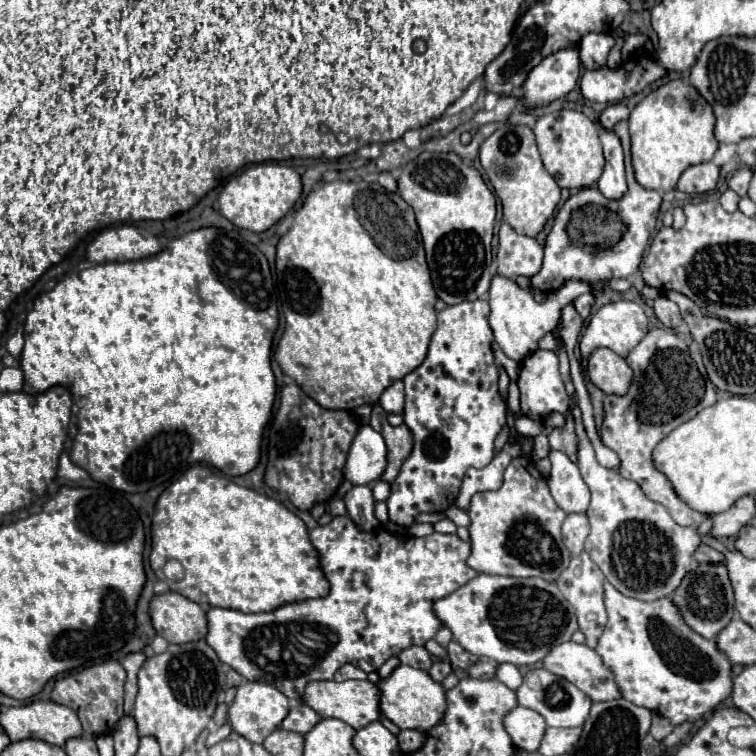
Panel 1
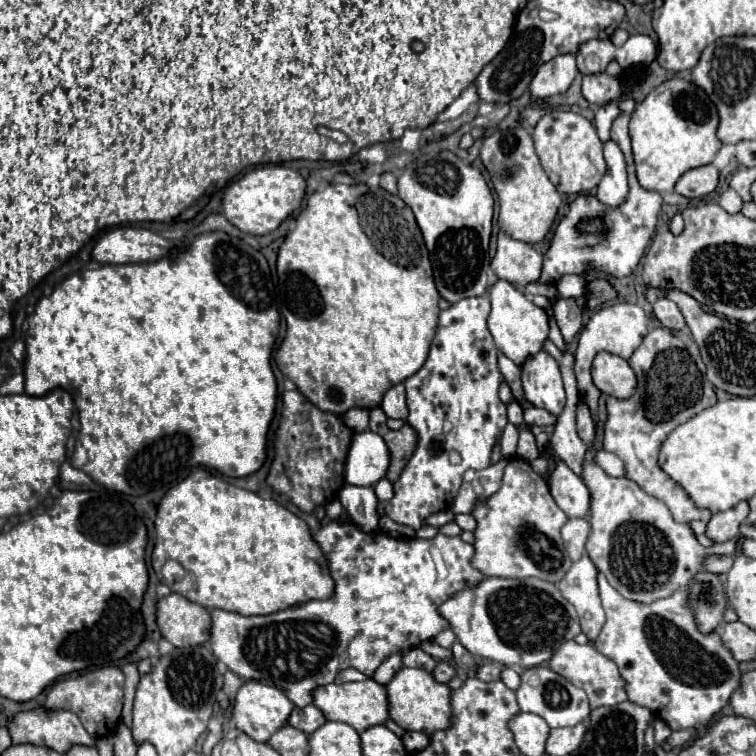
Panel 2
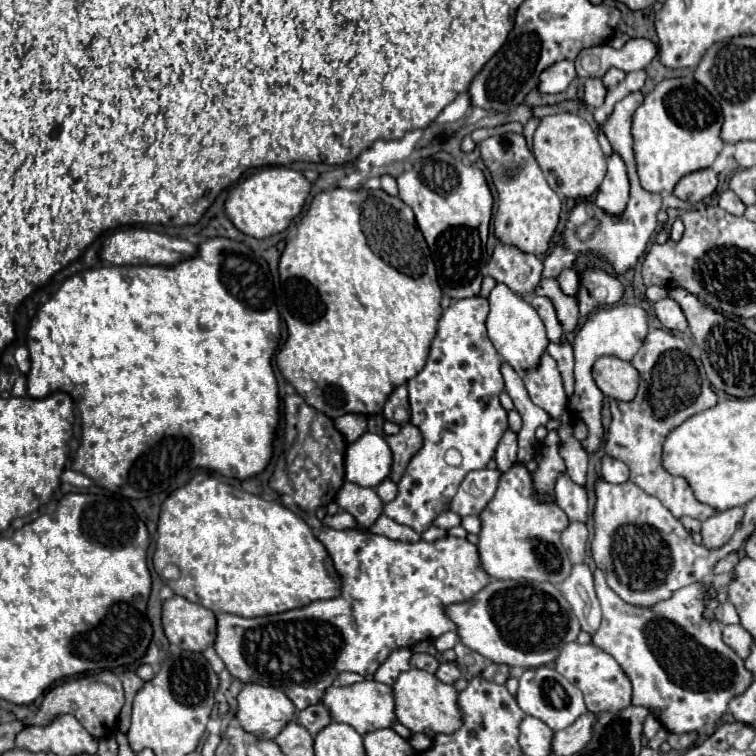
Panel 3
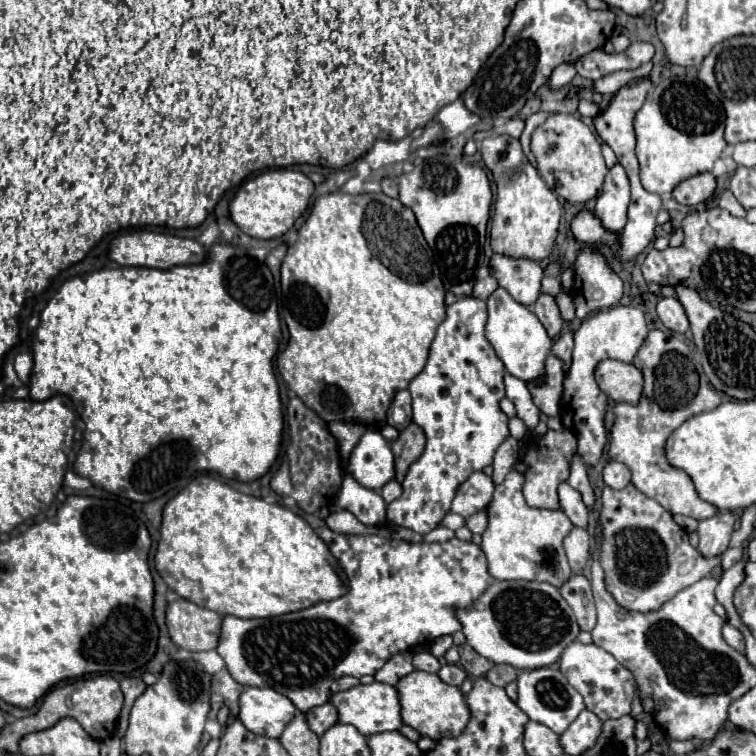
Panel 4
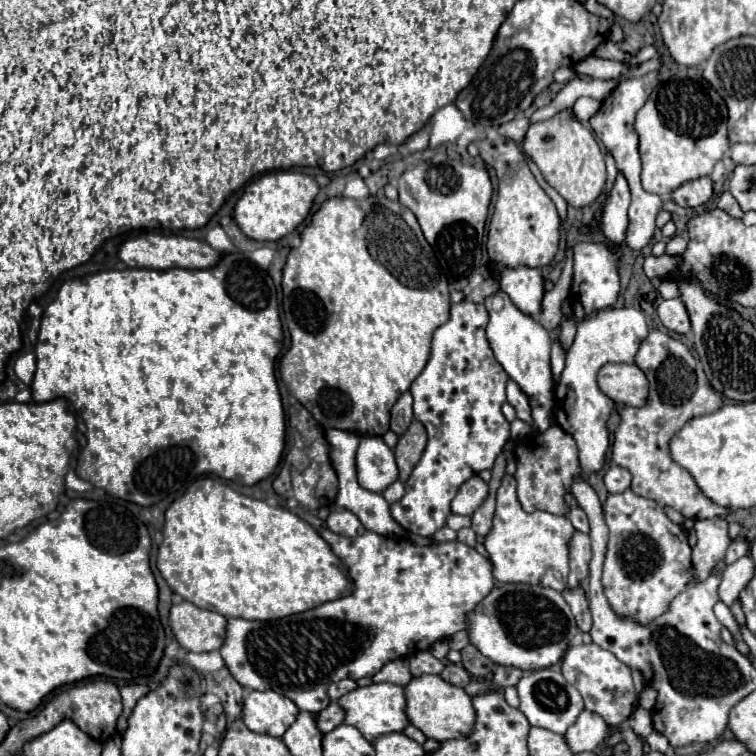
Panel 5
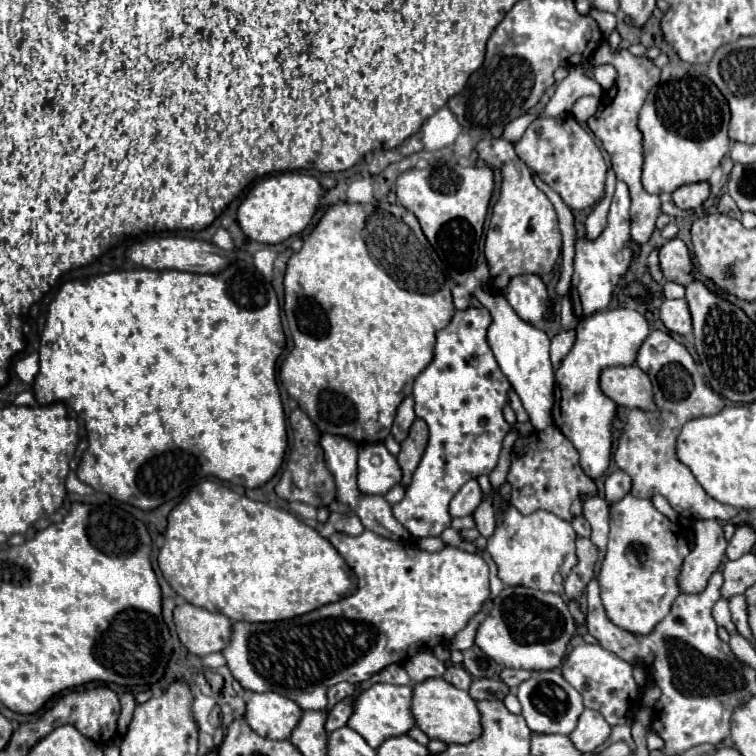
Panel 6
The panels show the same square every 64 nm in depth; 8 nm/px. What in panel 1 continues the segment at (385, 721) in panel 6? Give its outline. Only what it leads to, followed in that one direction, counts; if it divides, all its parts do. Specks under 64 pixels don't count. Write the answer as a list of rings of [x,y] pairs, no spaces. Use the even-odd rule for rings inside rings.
[[[316,680],[316,682],[308,682],[304,694],[300,696],[300,704],[310,706],[322,718],[338,718],[358,730],[380,718],[378,696],[380,696],[378,688],[370,680],[344,680],[344,682]]]

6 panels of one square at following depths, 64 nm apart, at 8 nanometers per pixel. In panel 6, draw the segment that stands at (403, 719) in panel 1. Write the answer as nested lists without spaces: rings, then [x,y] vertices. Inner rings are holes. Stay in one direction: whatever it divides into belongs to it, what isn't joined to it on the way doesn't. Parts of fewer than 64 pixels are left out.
[[[426,678],[412,688],[412,714],[416,726],[428,736],[442,740],[446,744],[468,744],[480,736],[480,712],[476,700],[470,698],[466,690],[448,684],[444,678]]]

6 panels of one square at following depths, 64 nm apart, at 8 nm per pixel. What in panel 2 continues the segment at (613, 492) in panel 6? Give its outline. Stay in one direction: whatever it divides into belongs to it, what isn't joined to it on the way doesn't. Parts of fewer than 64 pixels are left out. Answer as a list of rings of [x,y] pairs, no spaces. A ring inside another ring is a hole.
[[[598,450],[596,452],[596,462],[610,474],[610,476],[624,476],[624,462],[616,456],[616,454],[612,454],[612,452],[608,452],[608,450]]]

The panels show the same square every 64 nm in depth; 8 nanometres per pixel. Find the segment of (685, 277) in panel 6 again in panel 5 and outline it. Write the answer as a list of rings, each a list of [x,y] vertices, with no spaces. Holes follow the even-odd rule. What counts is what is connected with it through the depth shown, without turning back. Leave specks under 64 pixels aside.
[[[672,236],[666,244],[666,252],[672,256],[682,256],[682,252],[686,250],[686,238],[684,236]]]

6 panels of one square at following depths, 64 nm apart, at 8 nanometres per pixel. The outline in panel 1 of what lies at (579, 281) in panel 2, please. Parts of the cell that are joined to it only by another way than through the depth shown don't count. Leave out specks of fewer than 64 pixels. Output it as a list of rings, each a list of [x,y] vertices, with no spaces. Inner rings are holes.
[[[496,274],[492,278],[492,284],[490,284],[490,328],[494,332],[494,338],[498,342],[498,346],[502,348],[502,352],[520,362],[524,360],[528,354],[536,352],[538,350],[538,340],[540,336],[552,332],[556,326],[558,326],[558,320],[560,320],[560,314],[564,310],[564,306],[568,306],[570,302],[574,302],[580,294],[588,292],[590,290],[590,284],[584,284],[584,282],[578,282],[578,280],[572,280],[568,282],[564,288],[560,288],[560,292],[554,292],[550,296],[550,300],[546,302],[536,302],[534,296],[528,292],[528,290],[522,290],[512,278],[506,278],[506,276],[500,276]]]

